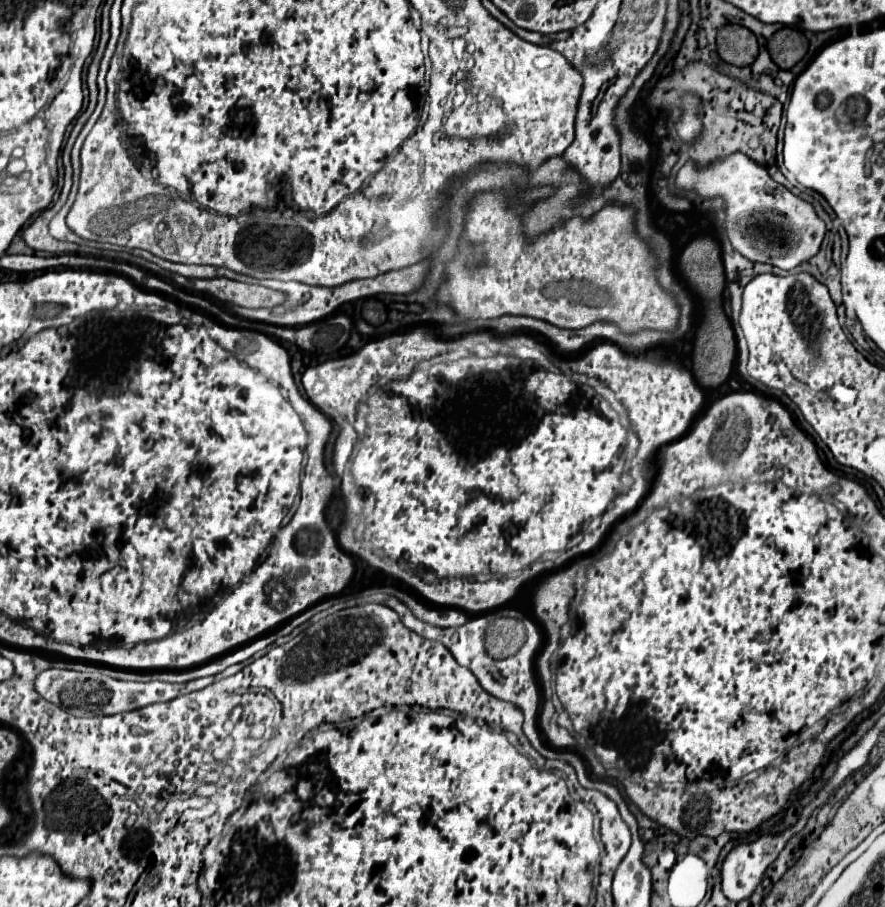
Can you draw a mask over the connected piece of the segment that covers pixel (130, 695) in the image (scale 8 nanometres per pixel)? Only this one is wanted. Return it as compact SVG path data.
M269 646L266 649L257 652L253 657L245 660L245 662L235 664L227 667L223 672L221 671L217 676L209 676L209 678L199 678L199 680L189 680L187 684L177 684L185 682L171 682L171 672L183 672L183 671L163 671L157 670L152 672L145 672L142 674L142 671L135 670L125 670L125 672L131 672L131 676L125 676L124 681L137 681L137 682L121 682L121 680L115 680L115 678L109 678L109 676L103 676L103 674L89 674L89 672L73 672L73 670L43 670L41 674L37 674L33 686L35 686L35 692L45 698L47 702L53 702L57 704L59 708L63 708L65 712L73 714L73 716L109 716L109 714L117 714L117 712L125 712L125 710L137 710L137 708L143 708L143 706L149 706L153 702L167 702L167 700L173 700L177 696L185 696L181 694L189 694L189 692L195 692L195 690L201 690L209 684L213 684L215 680L221 680L221 678L226 678L231 675L236 674L241 671L243 667L247 666L257 658L265 655L270 648Z

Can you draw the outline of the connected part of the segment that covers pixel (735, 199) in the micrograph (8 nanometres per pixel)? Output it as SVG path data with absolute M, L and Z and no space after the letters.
M745 154L717 158L703 170L697 170L695 164L689 162L679 170L677 186L683 190L695 190L703 198L721 196L725 200L727 236L733 248L751 262L765 262L783 270L793 270L801 262L813 258L821 248L825 224L817 218L813 206L771 180L767 170L761 164L745 158Z

